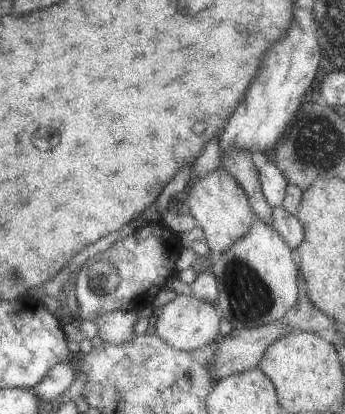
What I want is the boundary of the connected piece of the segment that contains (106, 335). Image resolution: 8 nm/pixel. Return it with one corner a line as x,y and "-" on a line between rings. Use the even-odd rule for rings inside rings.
109,311
97,315
93,321
97,327
97,335
102,342
118,345
131,340
134,334
134,322
139,319
133,311

